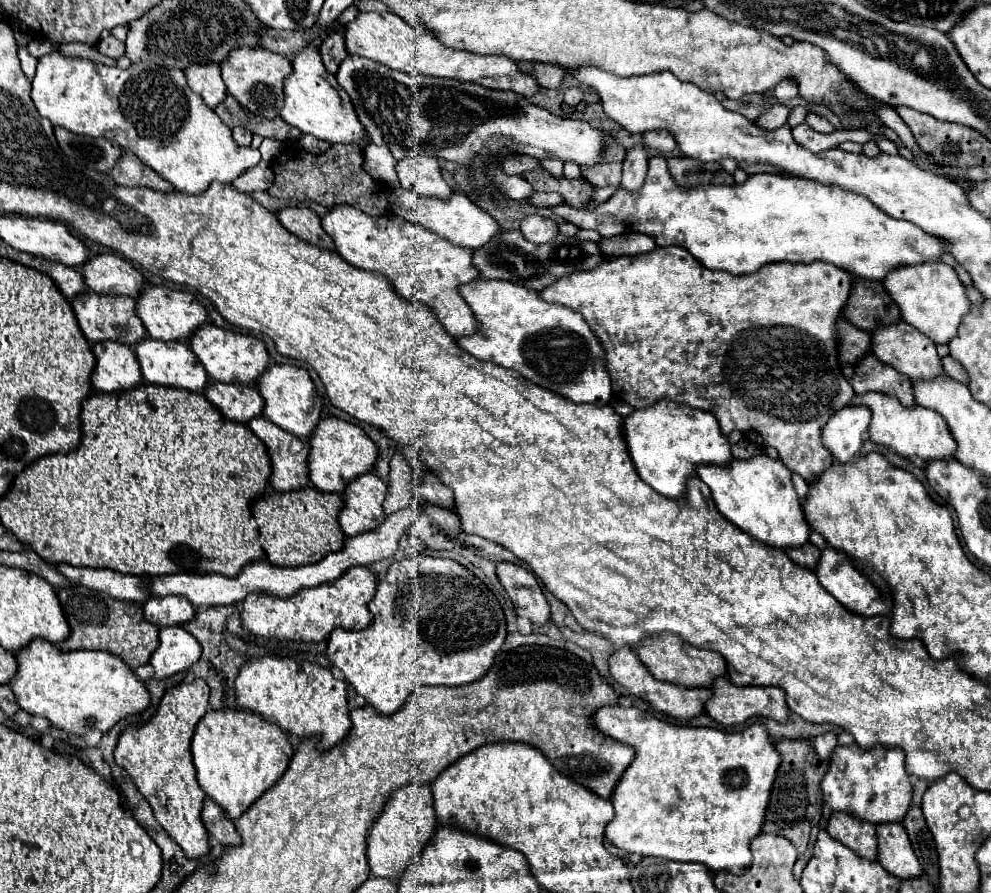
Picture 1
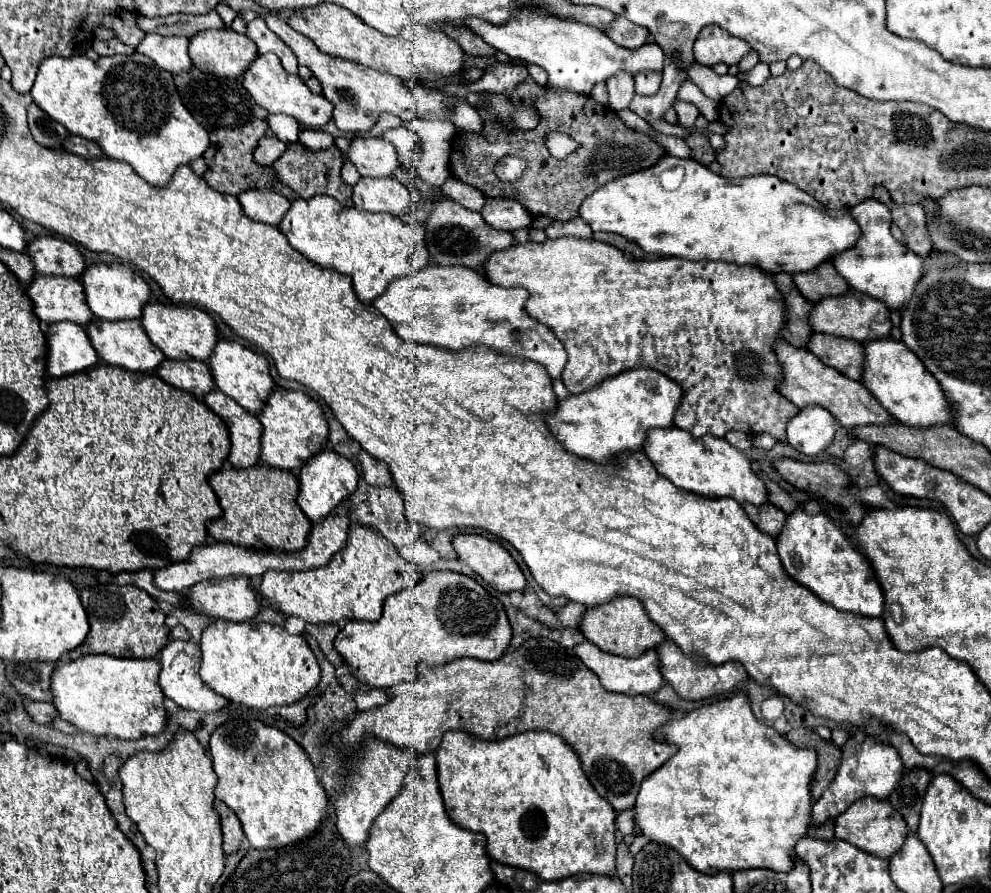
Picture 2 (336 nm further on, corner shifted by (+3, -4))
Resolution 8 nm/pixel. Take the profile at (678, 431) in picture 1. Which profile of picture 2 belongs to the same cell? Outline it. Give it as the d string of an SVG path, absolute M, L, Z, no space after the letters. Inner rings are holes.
M634 368L610 376L594 388L582 394L570 394L558 402L560 404L554 414L550 412L546 416L546 426L552 436L572 454L608 464L618 452L642 450L650 428L672 426L672 414L676 412L676 402L680 402L680 386L656 370Z

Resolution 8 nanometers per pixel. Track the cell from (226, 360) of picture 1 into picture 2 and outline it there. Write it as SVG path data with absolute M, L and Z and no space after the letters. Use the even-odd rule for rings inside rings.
M148 302L142 308L140 318L150 342L162 350L166 358L196 358L206 360L208 354L212 354L212 346L216 346L216 326L208 312L196 308L196 306L176 306L176 304L160 304L160 302Z

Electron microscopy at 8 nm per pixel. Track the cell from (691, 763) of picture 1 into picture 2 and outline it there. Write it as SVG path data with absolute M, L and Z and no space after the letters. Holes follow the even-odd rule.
M744 690L734 692L730 698L714 702L710 706L698 708L688 712L684 718L672 718L668 724L664 724L662 728L656 730L656 738L658 740L666 740L676 744L680 750L666 762L662 764L656 772L652 772L640 786L638 792L638 800L634 806L634 816L636 822L642 830L642 834L646 834L652 842L664 842L666 846L672 846L674 850L678 850L684 860L688 860L688 864L704 874L718 874L718 872L736 872L736 870L748 870L748 868L766 868L766 870L774 870L774 872L788 872L794 868L794 846L798 840L802 840L808 834L808 828L816 828L818 824L812 820L812 792L810 792L810 784L818 766L818 756L814 748L798 748L792 742L788 742L782 734L778 734L774 728L762 724L750 708L750 698Z

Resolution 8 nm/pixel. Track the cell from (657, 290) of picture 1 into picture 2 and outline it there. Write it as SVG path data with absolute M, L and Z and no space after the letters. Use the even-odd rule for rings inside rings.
M560 236L554 240L544 240L544 242L524 242L524 244L514 244L508 250L500 250L490 254L484 260L484 274L492 284L500 284L500 286L524 286L530 294L530 298L524 304L524 310L528 312L530 318L536 318L538 322L542 322L544 326L548 326L556 338L564 344L566 352L568 352L568 364L562 370L562 382L568 388L570 394L580 394L592 386L596 386L600 380L614 376L616 372L622 370L630 370L630 368L652 368L658 370L662 374L666 374L670 380L674 380L680 388L682 388L682 402L678 406L678 412L674 416L674 426L688 430L692 436L702 438L704 434L712 434L722 438L728 430L742 430L746 434L760 434L760 432L768 432L772 434L778 442L784 442L784 426L788 424L788 418L792 418L792 414L796 414L796 406L792 402L788 402L784 396L780 396L776 392L776 384L780 380L780 366L776 362L776 354L772 350L774 340L778 338L780 328L784 326L784 300L782 296L778 296L778 288L772 280L772 274L756 270L756 266L736 266L730 262L688 262L682 258L660 258L660 260L634 260L634 258L626 258L626 254L610 244L598 242L594 238L574 238L574 236Z

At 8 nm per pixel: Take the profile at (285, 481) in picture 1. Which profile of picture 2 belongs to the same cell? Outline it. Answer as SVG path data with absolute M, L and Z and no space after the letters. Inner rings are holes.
M212 390L204 396L206 406L222 418L230 432L228 462L234 468L248 468L258 462L260 452L260 422L256 416L240 408L232 398L220 390Z

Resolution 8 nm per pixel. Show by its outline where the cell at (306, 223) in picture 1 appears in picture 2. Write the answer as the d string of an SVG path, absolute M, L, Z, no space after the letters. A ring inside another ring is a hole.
M258 188L240 192L238 202L248 218L264 224L272 224L272 226L276 226L280 218L284 218L290 206L290 202L282 194L272 190L258 190Z

